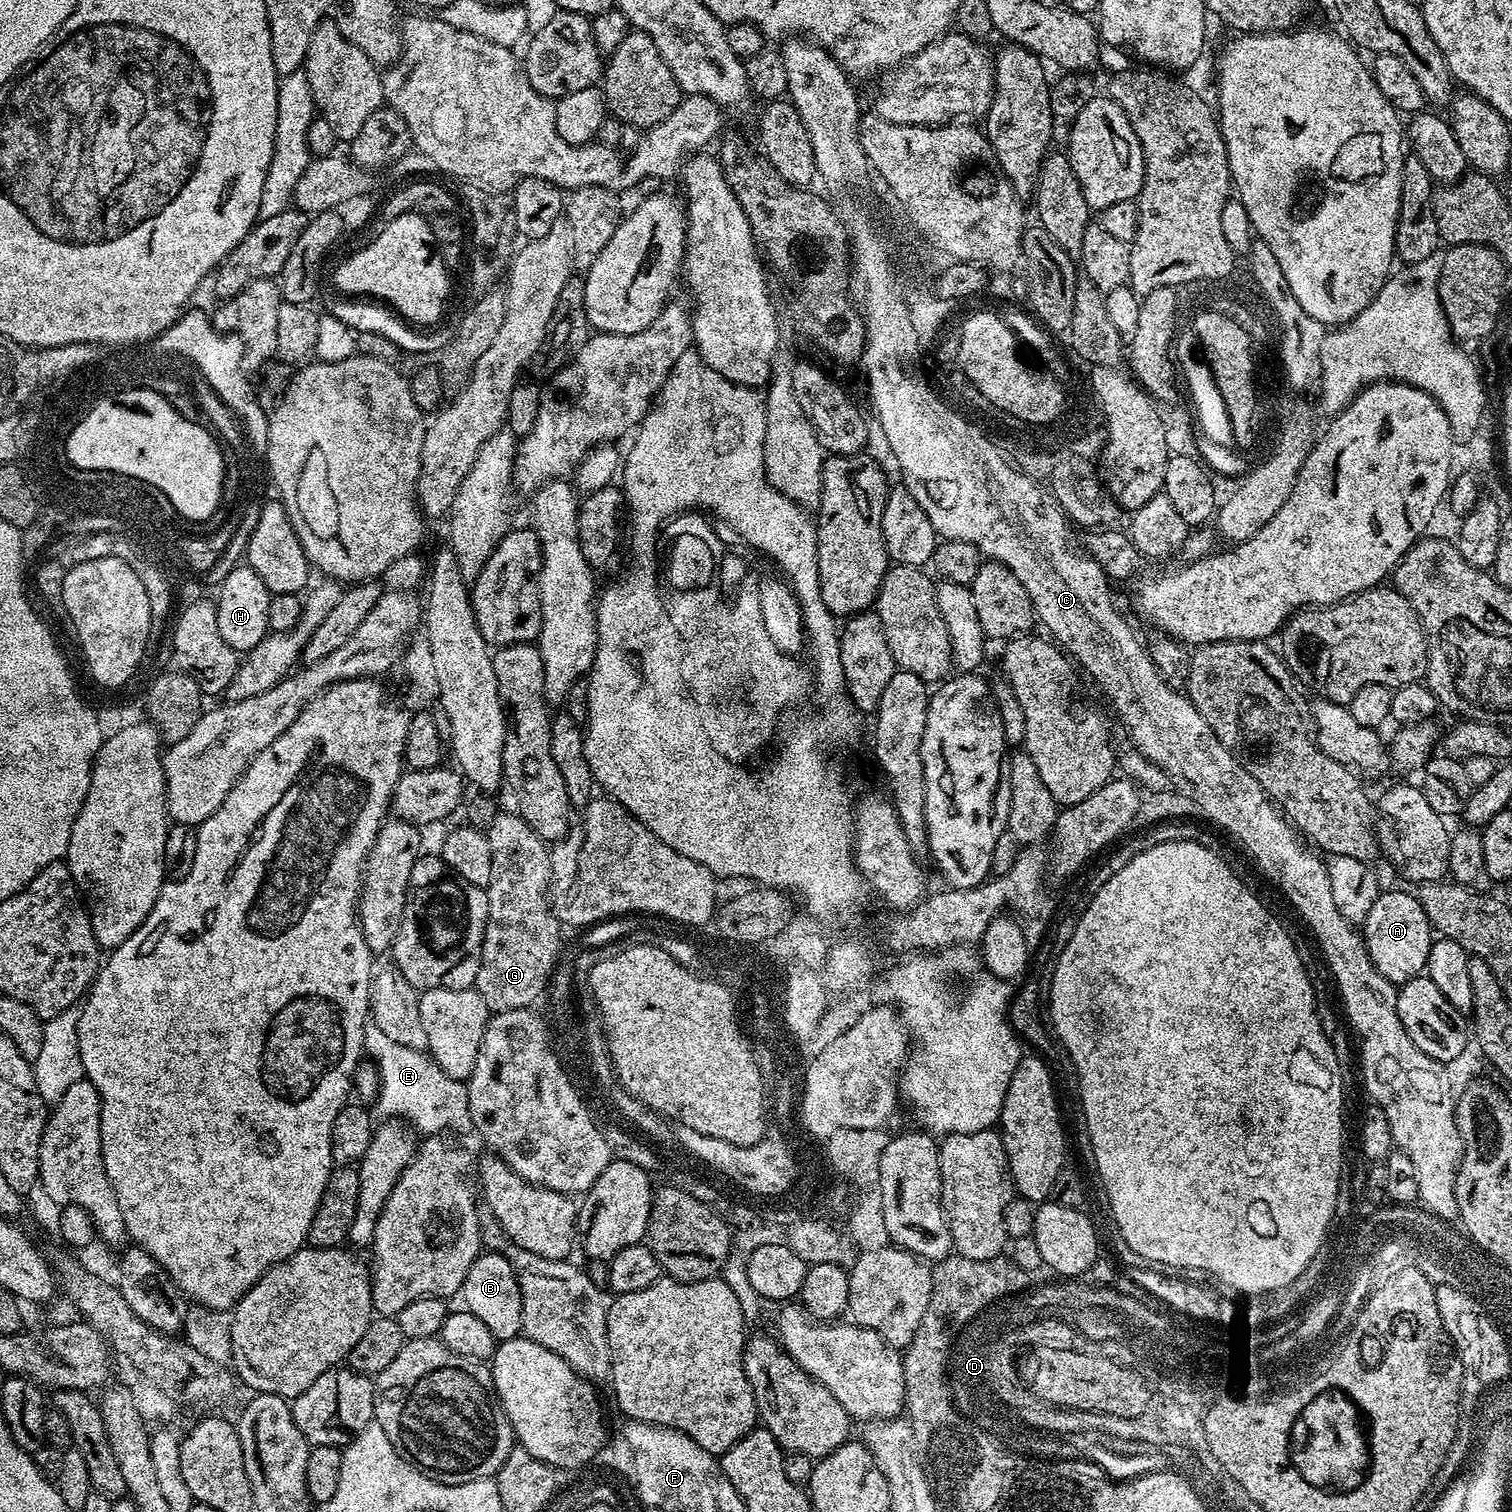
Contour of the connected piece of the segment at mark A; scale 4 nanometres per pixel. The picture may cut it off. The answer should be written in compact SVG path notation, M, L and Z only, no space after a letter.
M1381 891L1380 896L1370 906L1362 925L1364 945L1370 954L1370 962L1394 985L1402 985L1415 976L1421 975L1428 967L1428 955L1434 939L1434 929L1420 905L1419 899L1408 892Z

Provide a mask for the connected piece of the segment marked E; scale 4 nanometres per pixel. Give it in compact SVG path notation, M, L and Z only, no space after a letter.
M373 1022L364 1025L364 1046L371 1063L380 1072L380 1091L378 1105L388 1118L407 1118L420 1134L444 1134L447 1128L468 1128L472 1123L468 1113L468 1089L465 1081L456 1080L446 1074L427 1051L400 1046L383 1033Z

